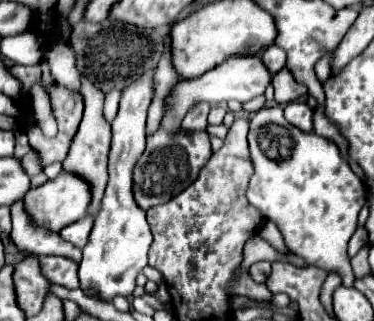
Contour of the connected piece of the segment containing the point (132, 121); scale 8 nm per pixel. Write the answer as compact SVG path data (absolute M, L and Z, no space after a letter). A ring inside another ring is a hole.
M152 71L142 79L134 81L122 91L120 109L116 119L112 121L112 143L108 157L108 185L102 197L102 209L98 211L94 229L90 233L88 245L82 249L84 257L80 263L80 287L92 287L100 299L112 301L114 295L132 295L136 287L136 275L146 265L146 253L152 243L152 233L146 223L146 213L138 209L132 193L132 171L134 161L142 157L146 143L146 113L152 101Z

